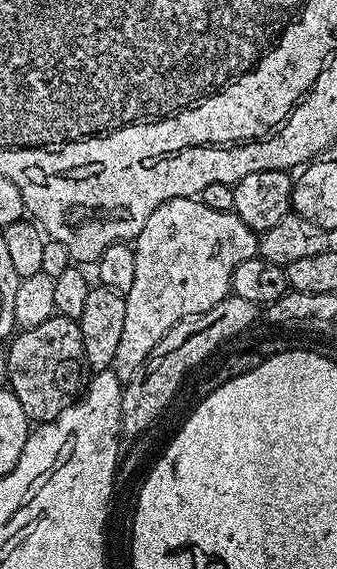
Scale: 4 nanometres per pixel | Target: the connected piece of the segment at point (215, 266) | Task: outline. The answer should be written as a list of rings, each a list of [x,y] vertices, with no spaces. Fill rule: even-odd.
[[[193,197],[171,199],[158,205],[158,209],[154,209],[154,213],[150,213],[150,217],[140,224],[134,246],[134,285],[130,285],[128,294],[124,296],[126,321],[110,368],[121,381],[133,378],[149,362],[154,345],[158,345],[158,341],[162,341],[162,337],[166,337],[174,325],[184,319],[191,319],[193,315],[206,313],[206,309],[214,309],[218,301],[228,298],[234,269],[238,269],[242,261],[257,258],[258,235],[236,216],[235,211],[218,213],[218,209],[206,209],[199,198]]]

